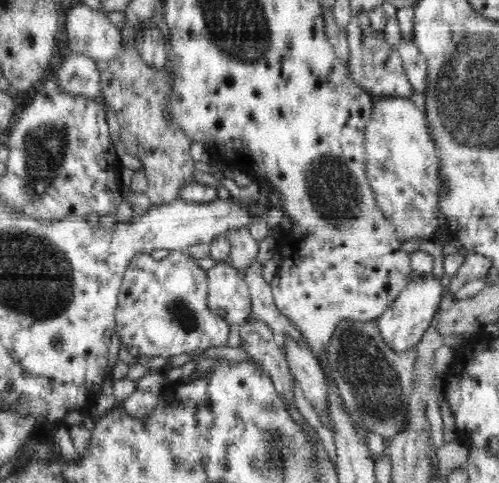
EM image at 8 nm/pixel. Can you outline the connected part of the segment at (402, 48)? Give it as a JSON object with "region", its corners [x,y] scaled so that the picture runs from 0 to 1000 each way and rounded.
{"region":[[[806,81],[800,91],[798,110],[806,120],[808,143],[818,166],[824,170],[826,184],[850,193],[858,161],[858,128],[846,116],[838,93],[828,81]]]}

